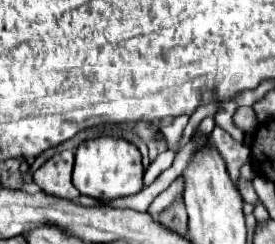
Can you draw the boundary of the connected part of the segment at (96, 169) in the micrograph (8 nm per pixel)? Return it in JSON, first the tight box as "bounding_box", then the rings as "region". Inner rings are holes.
{"bounding_box":[73,137,143,203],"region":[[[97,137],[89,139],[79,145],[75,153],[75,167],[73,167],[73,185],[79,189],[81,195],[93,197],[97,201],[109,203],[119,197],[135,195],[143,189],[143,165],[141,153],[135,145],[121,137]]]}

